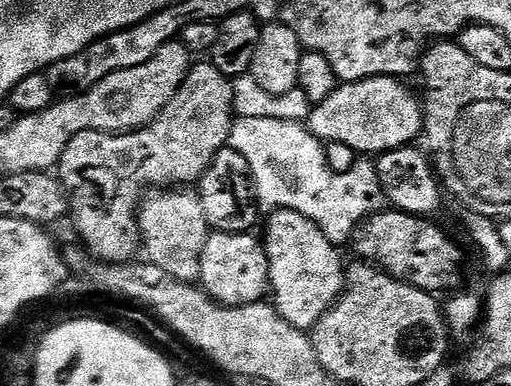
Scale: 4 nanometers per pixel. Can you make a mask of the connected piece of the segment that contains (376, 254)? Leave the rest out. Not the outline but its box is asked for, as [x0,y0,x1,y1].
[352,209,462,293]

